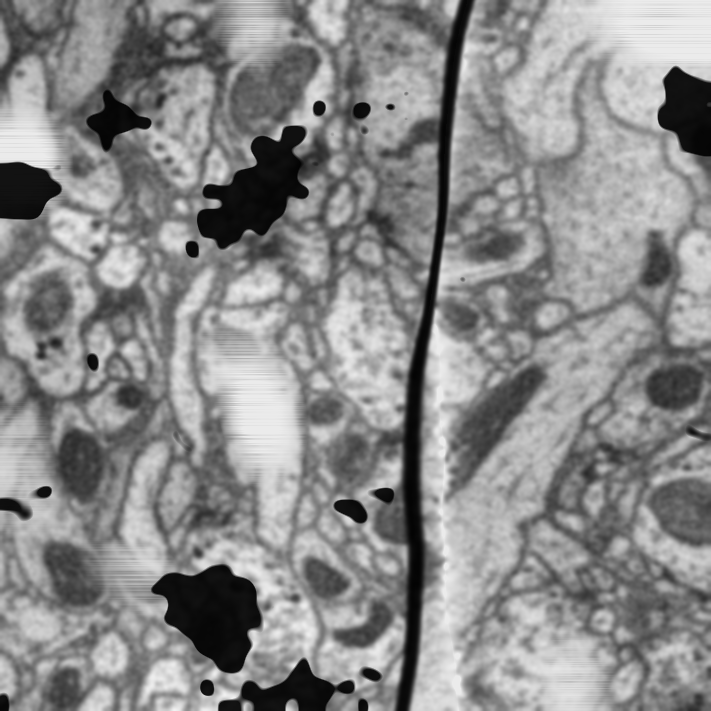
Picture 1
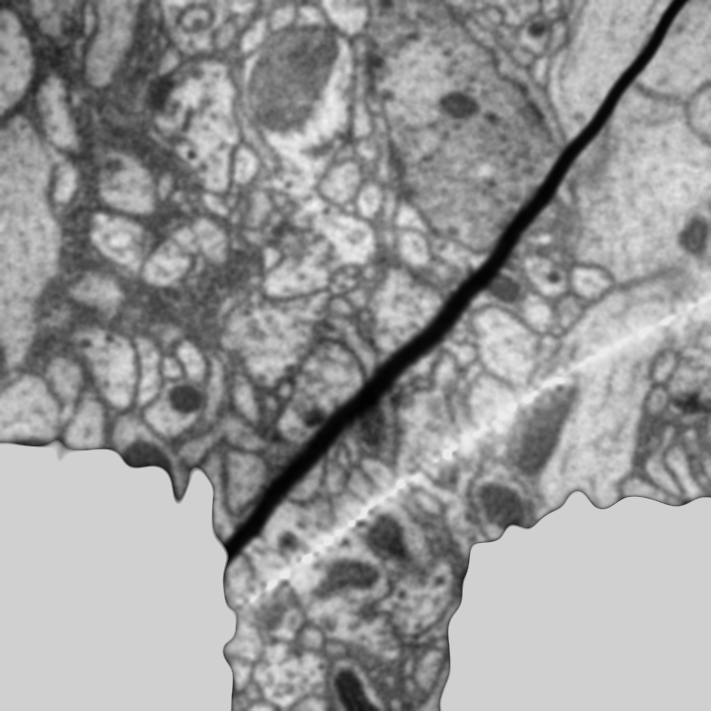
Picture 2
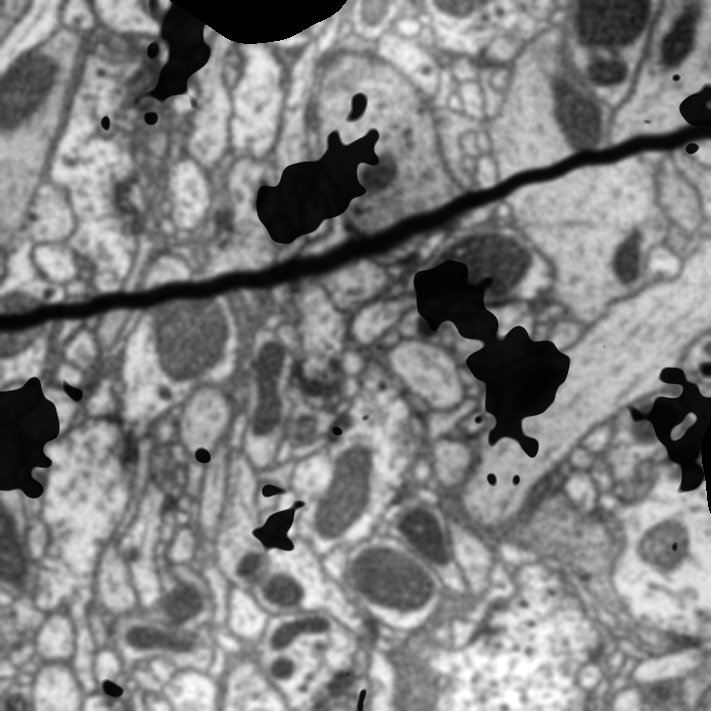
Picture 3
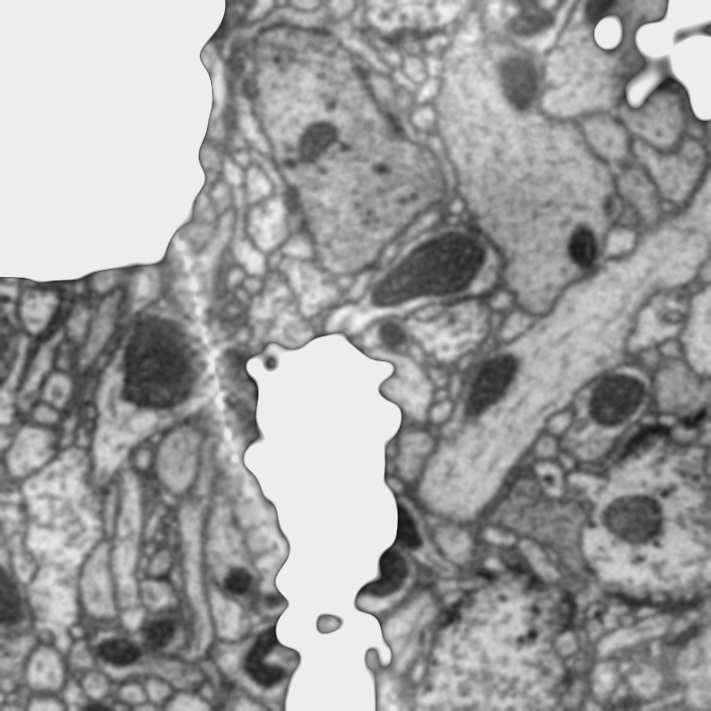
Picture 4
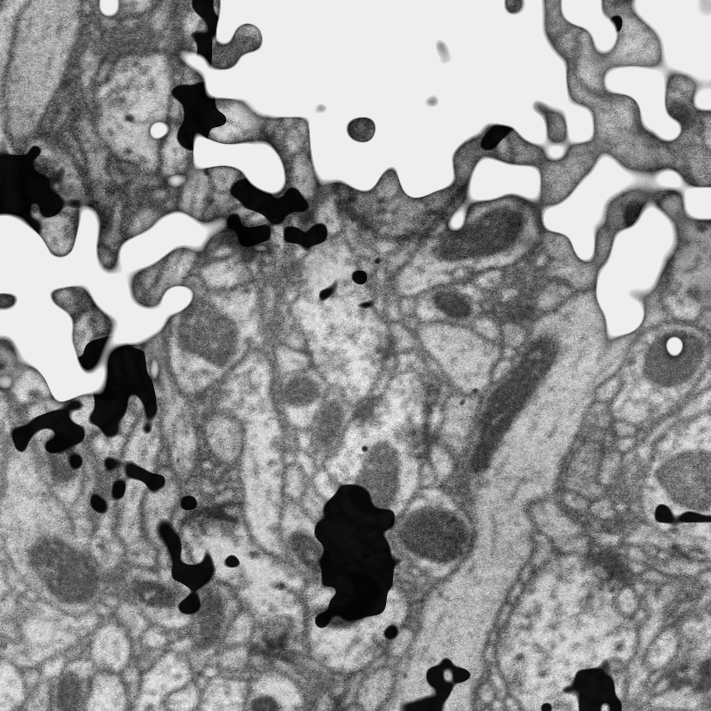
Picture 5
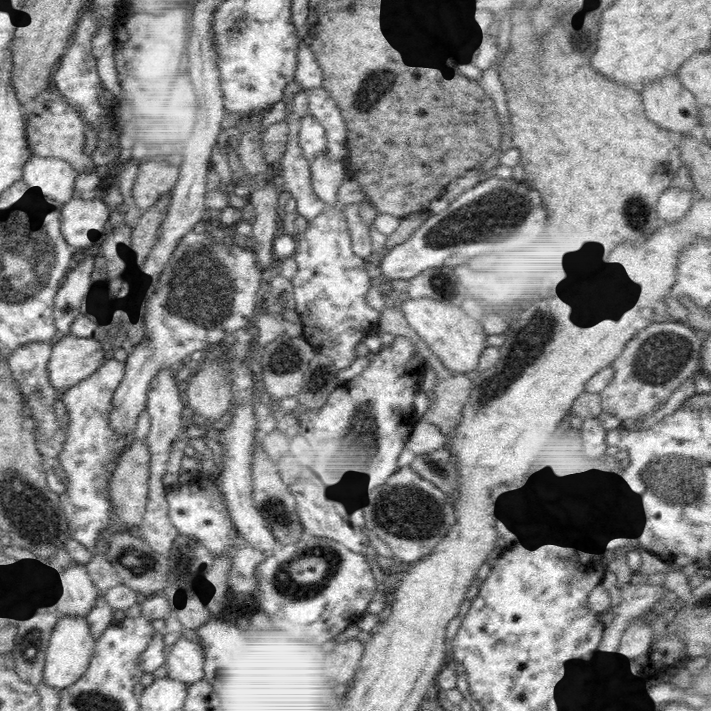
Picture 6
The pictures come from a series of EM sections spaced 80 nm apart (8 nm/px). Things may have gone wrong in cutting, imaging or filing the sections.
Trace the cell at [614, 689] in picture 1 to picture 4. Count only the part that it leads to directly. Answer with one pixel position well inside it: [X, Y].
[605, 677]

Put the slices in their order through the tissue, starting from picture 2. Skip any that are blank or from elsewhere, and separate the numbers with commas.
2, 1, 5, 6, 4, 3

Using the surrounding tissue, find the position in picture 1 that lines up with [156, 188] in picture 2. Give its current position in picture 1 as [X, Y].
[123, 192]

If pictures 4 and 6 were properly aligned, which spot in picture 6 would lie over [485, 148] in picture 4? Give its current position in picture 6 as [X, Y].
[543, 97]

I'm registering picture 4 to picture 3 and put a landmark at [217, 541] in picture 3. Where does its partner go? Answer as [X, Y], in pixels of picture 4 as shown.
[198, 556]

